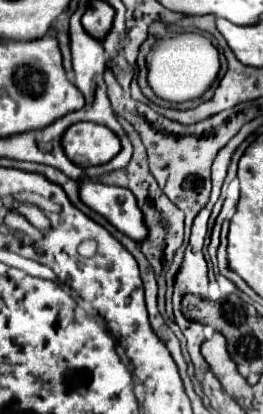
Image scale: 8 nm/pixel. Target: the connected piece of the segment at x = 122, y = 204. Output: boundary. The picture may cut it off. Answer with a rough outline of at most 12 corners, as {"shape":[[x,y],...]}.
{"shape":[[83,177],[79,197],[139,243],[147,237],[129,189]]}

